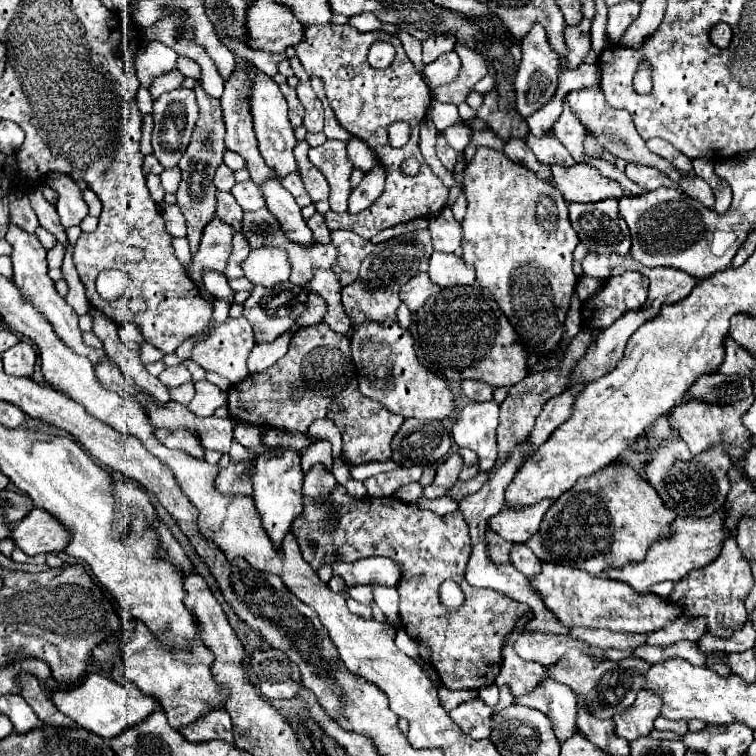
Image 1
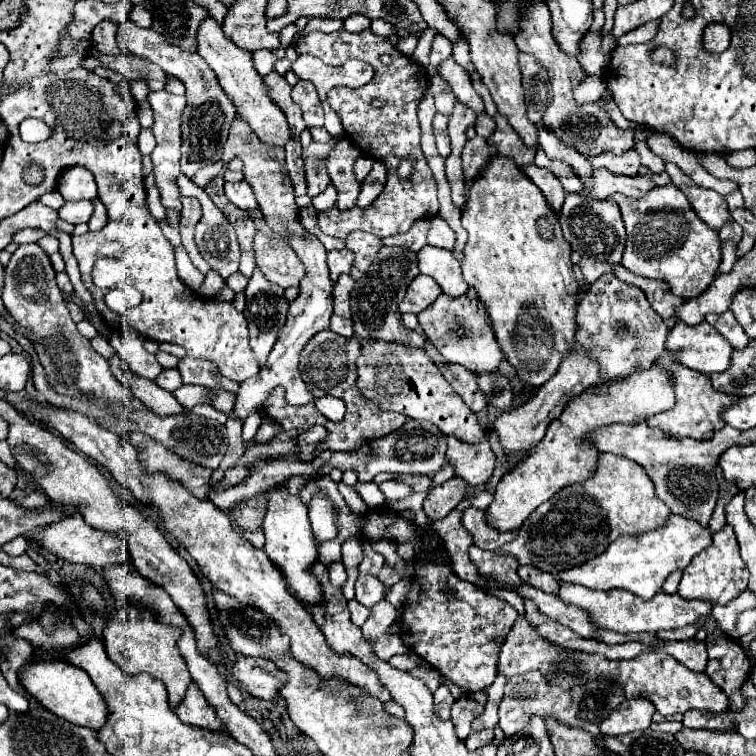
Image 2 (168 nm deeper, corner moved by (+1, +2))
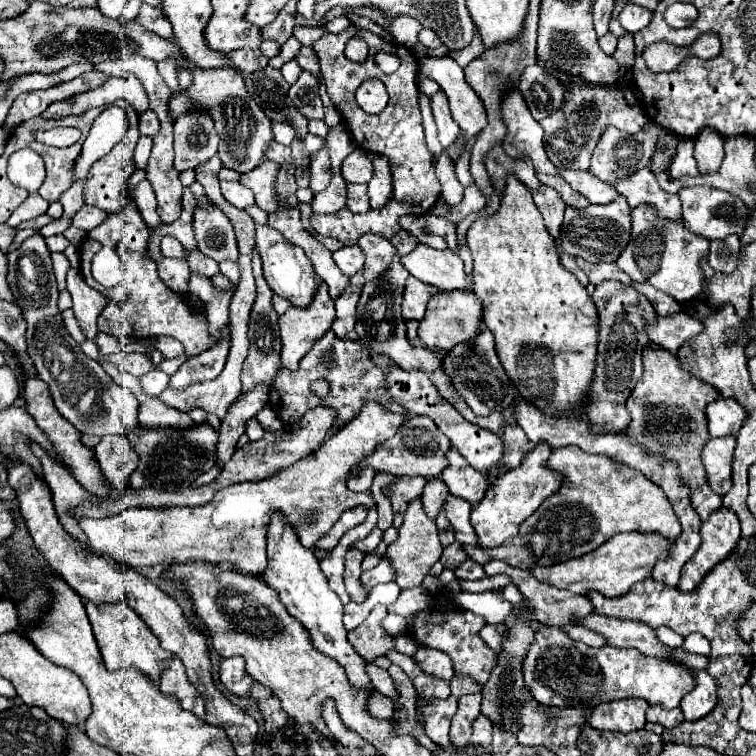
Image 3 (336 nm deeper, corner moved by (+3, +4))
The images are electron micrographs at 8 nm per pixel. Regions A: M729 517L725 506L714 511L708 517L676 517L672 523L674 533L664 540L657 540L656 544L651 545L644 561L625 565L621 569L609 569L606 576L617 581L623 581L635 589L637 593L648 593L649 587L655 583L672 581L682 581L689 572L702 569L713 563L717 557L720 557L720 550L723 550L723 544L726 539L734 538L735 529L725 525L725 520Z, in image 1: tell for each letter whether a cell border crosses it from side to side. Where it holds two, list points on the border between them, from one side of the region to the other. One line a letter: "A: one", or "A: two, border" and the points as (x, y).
A: one

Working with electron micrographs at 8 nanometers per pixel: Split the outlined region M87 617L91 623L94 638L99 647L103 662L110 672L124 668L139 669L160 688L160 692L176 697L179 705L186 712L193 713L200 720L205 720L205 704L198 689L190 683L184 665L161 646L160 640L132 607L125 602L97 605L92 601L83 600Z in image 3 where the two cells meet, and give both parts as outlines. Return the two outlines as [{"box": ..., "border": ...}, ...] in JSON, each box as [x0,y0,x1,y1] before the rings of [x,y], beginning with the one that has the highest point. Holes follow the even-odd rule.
[{"box":[83,600,173,685],"border":[[[83,600],[83,605],[106,669],[110,672],[124,668],[139,669],[158,685],[163,670],[170,666],[173,653],[163,649],[158,637],[140,619],[139,614],[136,614],[125,602],[97,605],[92,601]]]},{"box":[158,656,205,720],"border":[[[172,656],[169,668],[163,670],[158,686],[160,692],[176,697],[180,707],[186,712],[193,713],[200,720],[205,720],[204,700],[198,689],[190,683],[182,661],[176,656]]]}]

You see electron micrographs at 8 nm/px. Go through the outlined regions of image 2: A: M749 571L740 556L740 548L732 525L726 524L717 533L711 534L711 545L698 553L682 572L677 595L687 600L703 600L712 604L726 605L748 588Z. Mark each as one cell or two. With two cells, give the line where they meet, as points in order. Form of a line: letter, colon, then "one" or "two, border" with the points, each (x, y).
A: one

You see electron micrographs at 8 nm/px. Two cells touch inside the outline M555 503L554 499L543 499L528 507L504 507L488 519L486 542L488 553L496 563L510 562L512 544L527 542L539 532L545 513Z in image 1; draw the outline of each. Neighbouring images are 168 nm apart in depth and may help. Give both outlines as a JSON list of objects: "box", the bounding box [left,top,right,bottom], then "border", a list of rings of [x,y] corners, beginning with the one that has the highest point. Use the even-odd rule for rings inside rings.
[{"box":[488,499,554,544],"border":[[[543,499],[528,507],[504,507],[488,519],[488,527],[511,544],[527,542],[539,532],[542,519],[553,503],[554,499]]]},{"box":[486,526,512,563],"border":[[[486,526],[486,542],[492,561],[496,563],[510,562],[509,552],[512,548],[510,541],[506,541],[504,537],[500,537],[493,532],[491,527]]]}]

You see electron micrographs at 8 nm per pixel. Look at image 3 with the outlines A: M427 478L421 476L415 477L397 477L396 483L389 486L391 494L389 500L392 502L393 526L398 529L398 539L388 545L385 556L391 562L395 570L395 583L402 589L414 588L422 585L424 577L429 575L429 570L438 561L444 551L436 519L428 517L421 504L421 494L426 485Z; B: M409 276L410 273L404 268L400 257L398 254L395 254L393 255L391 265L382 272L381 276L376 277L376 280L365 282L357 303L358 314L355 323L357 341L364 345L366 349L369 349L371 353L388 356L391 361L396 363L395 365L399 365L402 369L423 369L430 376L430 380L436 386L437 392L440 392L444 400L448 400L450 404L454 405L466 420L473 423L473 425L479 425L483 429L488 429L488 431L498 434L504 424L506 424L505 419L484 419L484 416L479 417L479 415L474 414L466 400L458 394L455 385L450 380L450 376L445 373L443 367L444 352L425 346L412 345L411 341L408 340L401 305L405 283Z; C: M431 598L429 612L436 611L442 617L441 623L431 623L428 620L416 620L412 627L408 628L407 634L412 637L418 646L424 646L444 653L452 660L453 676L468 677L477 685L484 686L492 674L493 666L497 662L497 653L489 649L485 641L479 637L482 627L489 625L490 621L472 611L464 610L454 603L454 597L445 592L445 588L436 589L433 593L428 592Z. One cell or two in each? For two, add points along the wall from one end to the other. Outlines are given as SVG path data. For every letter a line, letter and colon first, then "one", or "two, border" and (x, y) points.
A: two, border (420, 497), (417, 496), (407, 505), (403, 520), (398, 529)
B: one
C: one

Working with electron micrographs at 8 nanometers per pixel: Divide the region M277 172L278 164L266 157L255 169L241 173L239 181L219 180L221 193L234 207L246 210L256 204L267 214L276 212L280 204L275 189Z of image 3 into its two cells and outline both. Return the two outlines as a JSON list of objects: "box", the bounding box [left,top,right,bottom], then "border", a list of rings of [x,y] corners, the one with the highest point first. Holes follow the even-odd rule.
[{"box":[239,157,280,214],"border":[[[266,157],[255,169],[241,173],[239,178],[239,183],[252,189],[255,204],[267,214],[276,212],[280,204],[275,189],[277,172],[279,172],[278,164]]]},{"box":[219,180,255,210],"border":[[[219,180],[220,190],[228,204],[246,210],[249,205],[255,205],[252,189],[245,187],[239,181]]]}]

